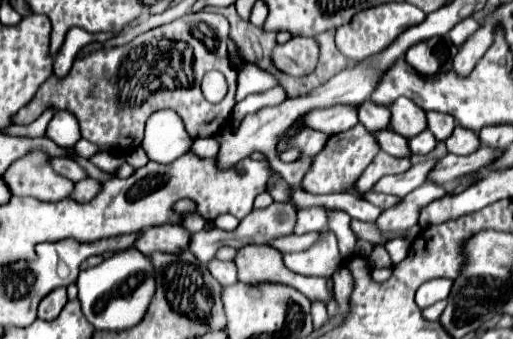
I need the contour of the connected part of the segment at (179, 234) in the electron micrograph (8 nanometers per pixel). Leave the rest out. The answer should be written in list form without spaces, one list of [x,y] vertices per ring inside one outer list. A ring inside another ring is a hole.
[[[160,225],[160,227],[146,229],[134,245],[136,245],[136,249],[140,249],[146,255],[152,255],[154,251],[180,253],[180,251],[188,249],[190,237],[192,235],[180,225]]]

